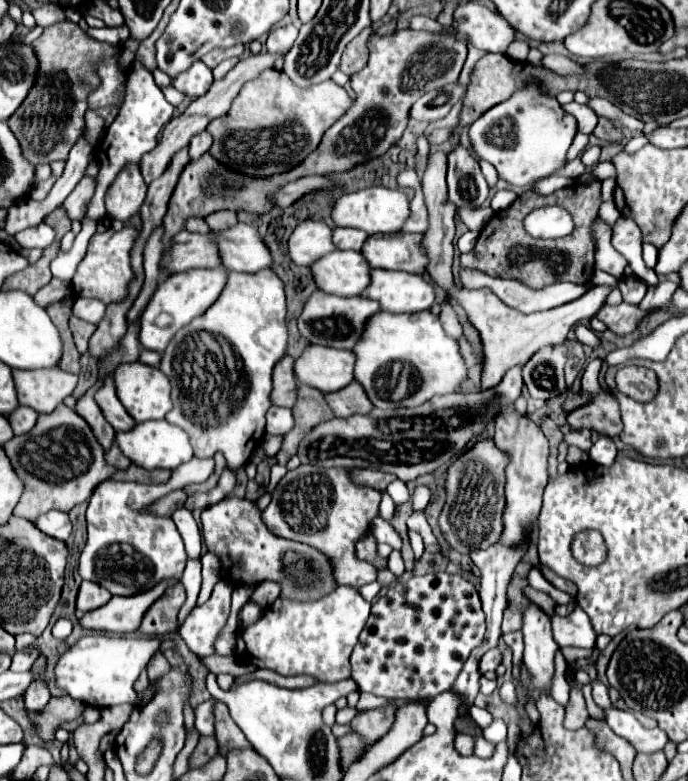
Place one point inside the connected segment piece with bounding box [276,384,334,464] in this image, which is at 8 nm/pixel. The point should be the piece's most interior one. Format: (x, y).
(310, 409)

